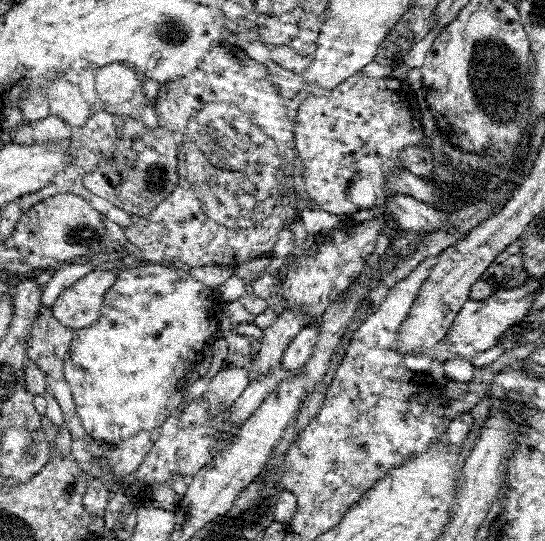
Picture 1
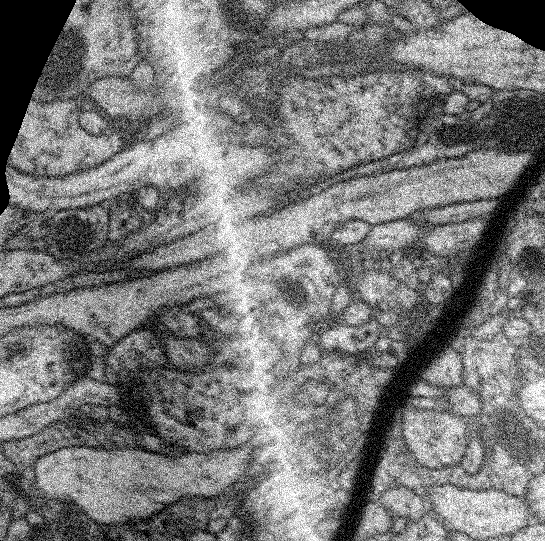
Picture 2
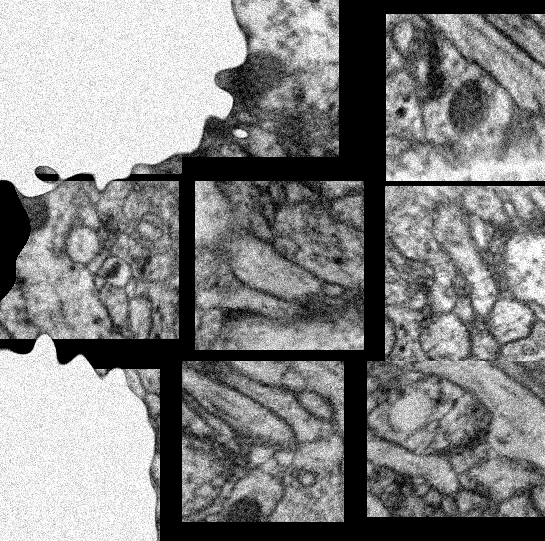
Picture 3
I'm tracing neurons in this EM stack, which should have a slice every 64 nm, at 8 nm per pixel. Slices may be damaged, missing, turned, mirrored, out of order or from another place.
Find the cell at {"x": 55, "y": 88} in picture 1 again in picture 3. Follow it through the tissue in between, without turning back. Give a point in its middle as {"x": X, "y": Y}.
{"x": 118, "y": 304}

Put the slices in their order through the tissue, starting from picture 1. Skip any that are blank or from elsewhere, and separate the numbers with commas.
1, 2, 3

